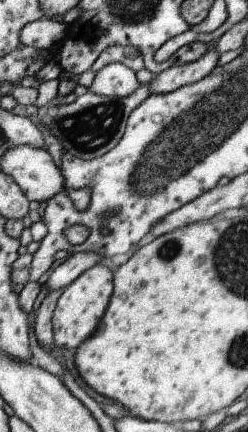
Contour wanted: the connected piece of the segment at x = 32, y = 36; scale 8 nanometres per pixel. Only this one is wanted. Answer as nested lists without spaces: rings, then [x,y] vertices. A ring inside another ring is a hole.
[[[42,17],[27,23],[19,33],[19,41],[22,45],[34,47],[34,49],[47,49],[53,43],[62,41],[68,25],[63,22],[53,21]]]

